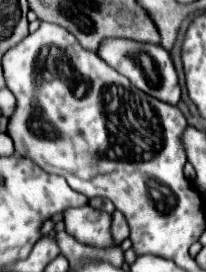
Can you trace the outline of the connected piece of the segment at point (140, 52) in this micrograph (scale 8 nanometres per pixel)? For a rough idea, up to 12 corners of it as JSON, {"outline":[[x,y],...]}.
{"outline":[[104,40],[98,56],[142,92],[176,106],[178,76],[158,44]]}

